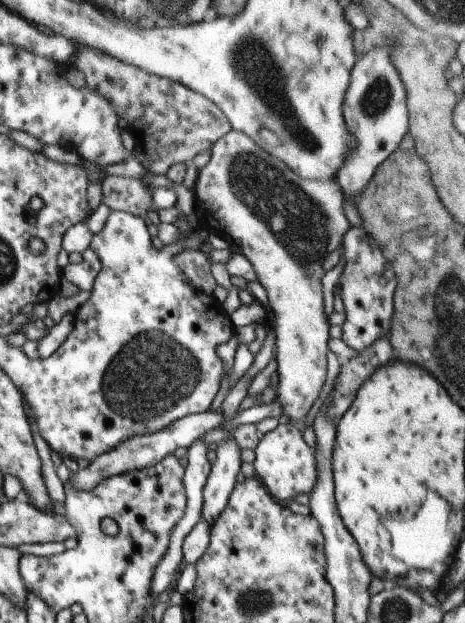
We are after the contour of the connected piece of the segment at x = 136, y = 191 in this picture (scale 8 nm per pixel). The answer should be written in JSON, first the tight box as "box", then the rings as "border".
{"box":[101,176,155,220],"border":[[[113,176],[101,182],[103,203],[112,211],[122,211],[147,220],[148,210],[155,207],[153,188],[138,179]]]}

